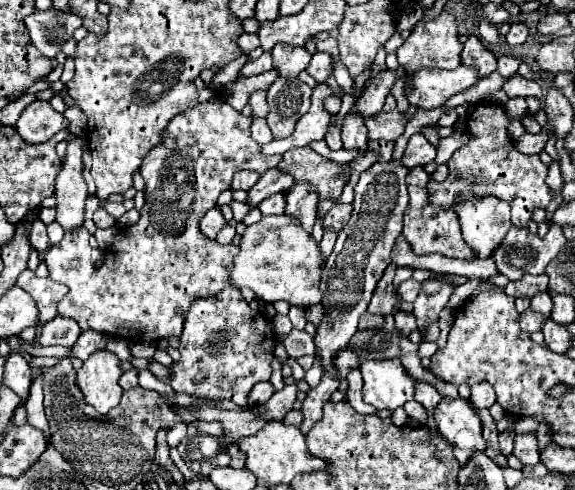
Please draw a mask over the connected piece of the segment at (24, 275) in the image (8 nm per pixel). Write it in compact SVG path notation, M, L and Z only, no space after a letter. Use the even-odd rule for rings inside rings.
M26 269L20 273L16 285L24 289L38 307L38 321L48 323L56 317L56 305L64 299L68 293L68 287L62 283L56 283L52 279L40 279L34 271Z

